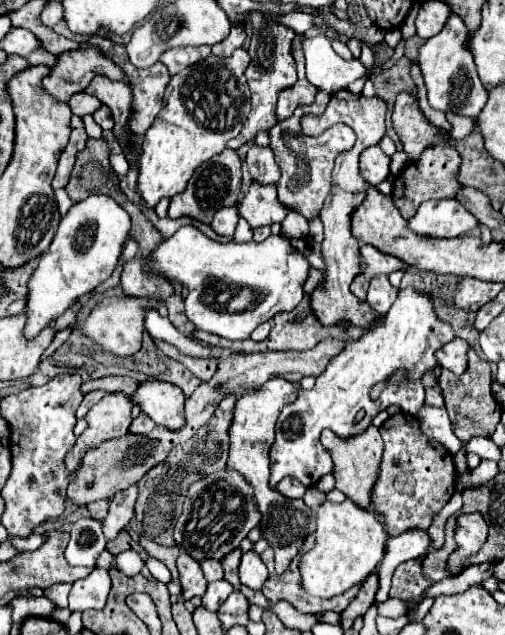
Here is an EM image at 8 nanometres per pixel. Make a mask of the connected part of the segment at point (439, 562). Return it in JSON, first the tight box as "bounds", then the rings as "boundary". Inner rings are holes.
{"bounds":[423,520,455,582],"boundary":[[[449,520],[447,526],[445,526],[445,544],[437,552],[427,554],[425,560],[423,560],[423,576],[429,578],[431,582],[439,582],[447,576],[445,562],[447,562],[447,556],[453,552],[453,546],[455,546],[453,524],[455,524],[455,520]]]}

